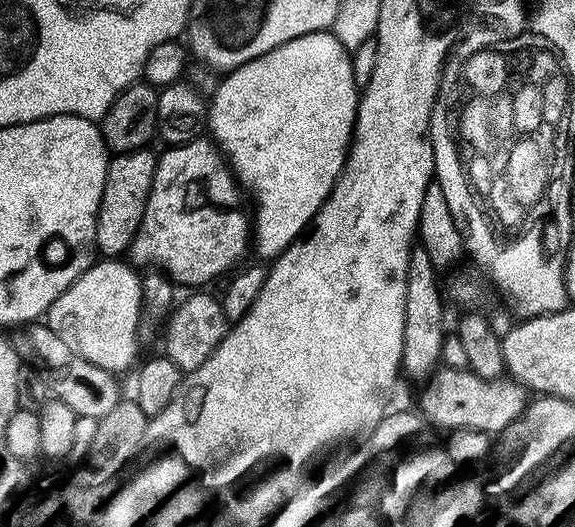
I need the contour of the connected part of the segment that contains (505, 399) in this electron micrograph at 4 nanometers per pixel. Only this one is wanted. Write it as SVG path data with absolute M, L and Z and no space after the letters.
M453 367L439 369L430 376L424 387L420 412L428 422L430 420L443 431L465 427L499 435L511 421L520 417L527 402L527 389L516 379L507 375L494 379L481 378L467 367L461 370Z

